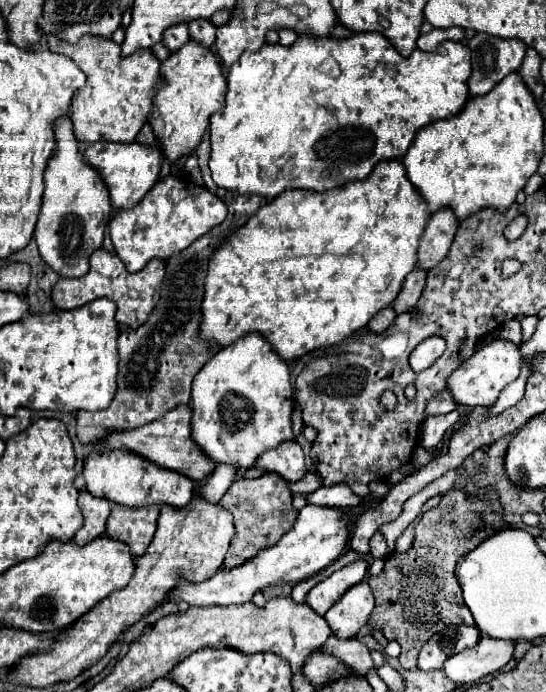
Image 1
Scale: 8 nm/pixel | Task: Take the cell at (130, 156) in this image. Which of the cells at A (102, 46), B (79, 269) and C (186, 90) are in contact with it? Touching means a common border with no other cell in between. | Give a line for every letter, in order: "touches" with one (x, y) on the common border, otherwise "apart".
A: touches (112, 141)
B: touches (99, 177)
C: touches (161, 149)

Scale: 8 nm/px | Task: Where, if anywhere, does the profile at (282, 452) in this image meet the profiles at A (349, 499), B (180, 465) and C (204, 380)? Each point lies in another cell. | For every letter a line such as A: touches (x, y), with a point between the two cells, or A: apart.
A: apart
B: apart
C: touches (270, 447)

